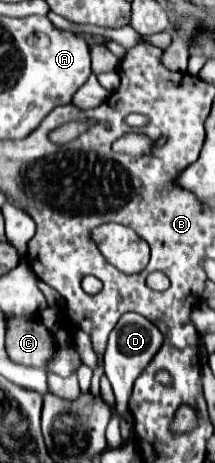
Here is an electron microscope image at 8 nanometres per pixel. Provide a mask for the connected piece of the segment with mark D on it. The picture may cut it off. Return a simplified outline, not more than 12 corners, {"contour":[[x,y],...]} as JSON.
{"contour":[[133,312],[111,330],[105,374],[115,392],[120,433],[133,382],[163,346],[161,330]]}

